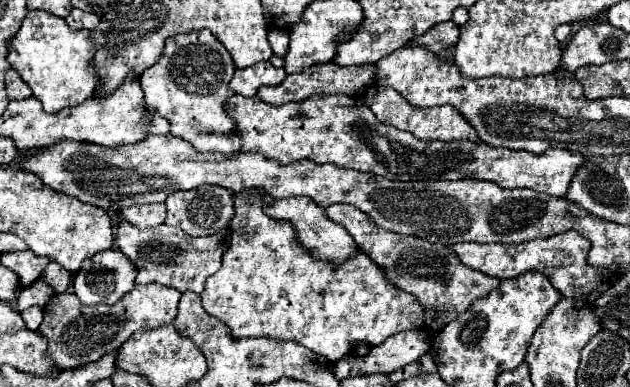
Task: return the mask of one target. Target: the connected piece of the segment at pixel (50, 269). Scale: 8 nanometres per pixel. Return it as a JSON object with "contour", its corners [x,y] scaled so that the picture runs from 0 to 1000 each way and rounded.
{"contour":[[[79,677],[67,708],[67,724],[73,724],[89,757],[105,752],[111,734],[111,718],[114,718],[114,708],[102,687],[92,687],[92,677]]]}

